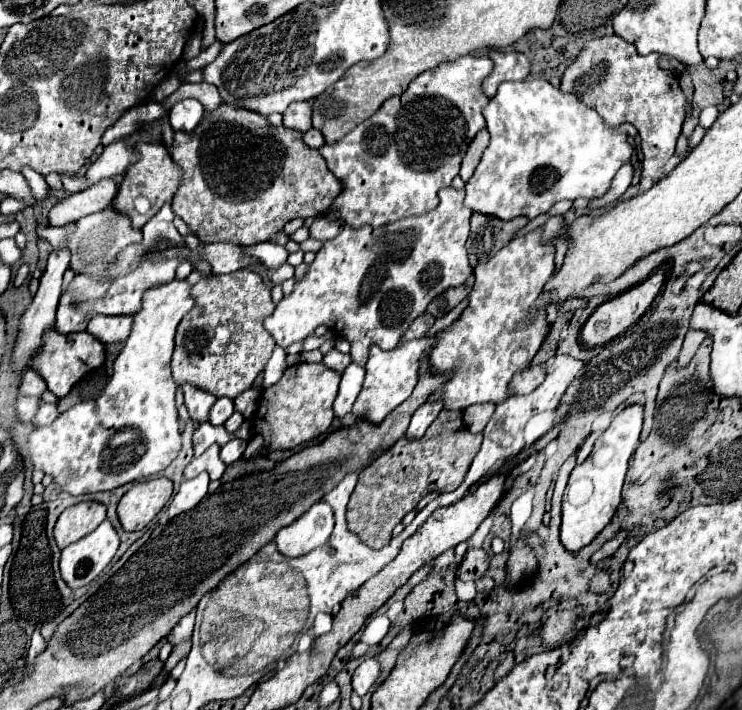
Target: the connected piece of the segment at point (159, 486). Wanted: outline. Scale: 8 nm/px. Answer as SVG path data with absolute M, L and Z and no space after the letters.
M165 477L135 483L119 501L117 517L125 531L141 531L169 501L173 483Z

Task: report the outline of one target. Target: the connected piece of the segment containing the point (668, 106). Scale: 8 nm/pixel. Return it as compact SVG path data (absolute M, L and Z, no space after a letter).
M611 35L611 37L587 41L581 55L573 61L573 65L561 77L561 91L575 93L577 99L581 99L581 103L585 103L587 107L595 109L609 127L631 123L637 129L637 133L641 137L641 149L643 149L641 177L651 179L651 181L661 179L665 163L675 153L675 141L677 141L677 137L681 133L681 125L685 121L685 97L679 86L679 80L671 71L661 71L661 67L657 65L657 59L659 59L657 53L643 57L637 53L637 49L631 43L627 43L619 35Z

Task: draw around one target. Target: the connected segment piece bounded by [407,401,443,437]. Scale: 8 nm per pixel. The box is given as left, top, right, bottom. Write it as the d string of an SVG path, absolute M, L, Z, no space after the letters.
M427 401L423 403L411 417L411 425L407 429L407 437L423 437L427 427L435 421L439 411L443 409L441 401Z

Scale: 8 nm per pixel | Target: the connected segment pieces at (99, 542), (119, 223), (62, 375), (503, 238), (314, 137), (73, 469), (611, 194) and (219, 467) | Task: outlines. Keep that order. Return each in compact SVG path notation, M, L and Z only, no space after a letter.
M105 519L93 533L61 551L61 577L69 587L91 583L113 559L119 547L119 537Z
M105 209L105 211L99 211L99 213L93 213L93 215L87 215L83 219L79 219L75 223L75 231L73 233L67 233L65 227L63 229L57 229L57 235L53 239L53 245L55 247L65 247L69 249L71 253L71 267L75 273L85 273L85 275L105 275L107 273L107 265L115 259L115 255L131 245L131 243L139 243L141 241L141 229L135 229L131 225L131 219L129 215L121 213L121 211L115 211L115 209Z
M53 329L49 333L47 349L33 359L33 369L37 369L43 375L47 387L61 399L71 391L71 387L75 383L79 383L83 379L85 373L99 369L103 363L105 363L105 345L97 337L93 337L87 331L85 333L61 335L59 331Z
M473 215L471 217L471 233L467 239L467 251L469 251L469 263L475 269L481 263L487 263L501 247L509 245L509 241L515 237L519 229L523 229L529 223L527 217L513 219L511 223L505 223L501 219L493 219L489 215Z
M309 129L307 133L303 133L303 141L305 141L309 147L315 147L315 149L319 149L321 145L325 145L323 133L317 131L317 129Z
M173 279L171 283L147 289L143 295L143 309L133 317L133 331L125 341L119 357L113 365L113 377L103 393L93 401L81 401L69 411L61 413L51 425L37 427L29 437L31 463L45 475L51 475L55 483L71 495L87 495L97 491L113 491L121 485L137 479L147 479L171 465L181 451L181 429L175 407L177 385L171 375L173 337L179 321L193 309L191 285L185 279Z
M625 163L613 179L613 187L607 191L607 195L603 199L599 199L599 201L595 199L593 207L603 207L603 205L609 205L609 203L615 203L627 191L627 187L631 185L631 177L633 177L633 165Z
M211 445L201 457L195 457L195 459L187 465L187 469L185 469L185 479L193 479L193 477L197 477L201 471L207 471L209 477L211 477L211 481L221 479L223 471L225 471L225 463L221 461L219 451L221 451L219 445Z

